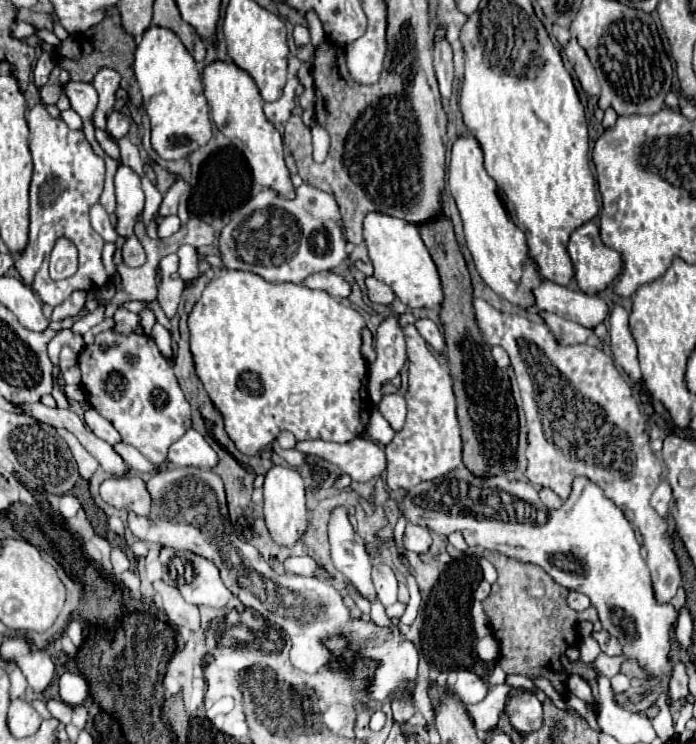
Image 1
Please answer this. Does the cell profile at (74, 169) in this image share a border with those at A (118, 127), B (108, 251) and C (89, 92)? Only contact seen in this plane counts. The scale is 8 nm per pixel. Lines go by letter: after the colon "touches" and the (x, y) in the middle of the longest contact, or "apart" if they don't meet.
A: apart
B: touches (103, 264)
C: touches (87, 139)

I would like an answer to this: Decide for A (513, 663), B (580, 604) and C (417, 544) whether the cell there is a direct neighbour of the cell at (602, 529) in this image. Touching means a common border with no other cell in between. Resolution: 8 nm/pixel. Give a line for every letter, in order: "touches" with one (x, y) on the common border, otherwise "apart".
A: touches (527, 562)
B: touches (582, 593)
C: touches (420, 525)

